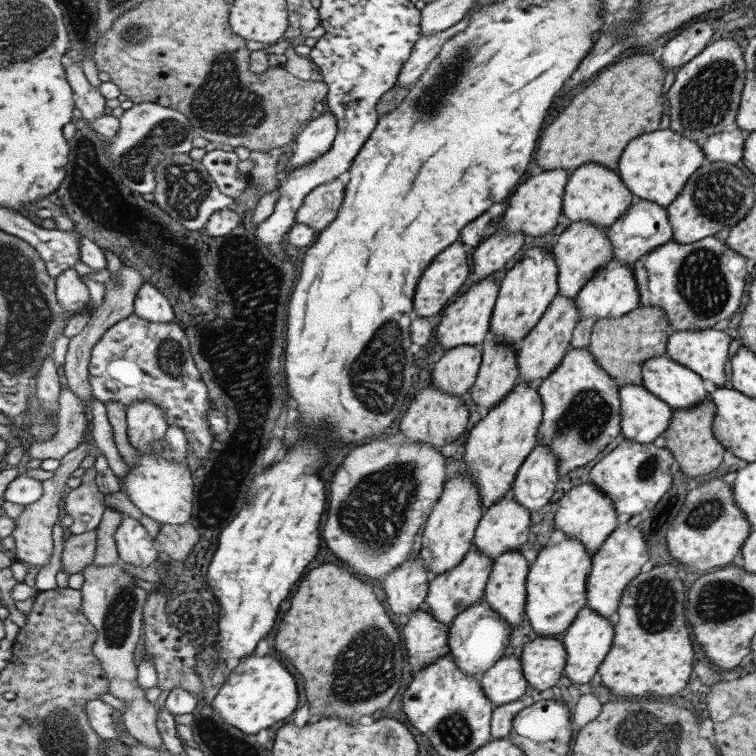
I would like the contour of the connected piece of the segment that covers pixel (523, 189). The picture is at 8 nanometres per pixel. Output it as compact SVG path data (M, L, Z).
M556 168L555 170L543 170L537 176L522 180L509 197L507 207L501 215L506 232L509 234L522 232L531 238L537 238L553 230L559 220L559 214L562 213L562 196L569 175L567 170Z

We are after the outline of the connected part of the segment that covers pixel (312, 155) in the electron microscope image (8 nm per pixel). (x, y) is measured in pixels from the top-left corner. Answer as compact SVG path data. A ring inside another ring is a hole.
M329 110L311 120L303 130L298 131L295 138L295 148L293 148L289 162L283 168L280 178L285 177L289 171L297 169L297 166L313 162L325 154L329 150L336 132L335 119Z

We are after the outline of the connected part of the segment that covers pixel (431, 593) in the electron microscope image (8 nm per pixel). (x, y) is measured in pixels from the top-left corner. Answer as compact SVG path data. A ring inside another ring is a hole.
M471 546L457 566L431 578L422 608L426 609L437 622L443 622L449 626L457 614L483 598L484 586L489 578L492 562L493 560L477 553L477 549Z

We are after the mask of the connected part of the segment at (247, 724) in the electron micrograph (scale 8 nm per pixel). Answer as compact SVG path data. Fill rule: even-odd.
M255 652L251 653L249 657L245 657L237 662L232 667L231 673L226 676L222 685L219 687L217 694L212 698L210 707L213 712L216 712L221 720L227 726L233 726L245 734L255 734L257 730L269 728L275 722L287 721L293 715L297 708L297 686L295 680L291 676L279 660L269 658L269 656L261 656L257 658Z

